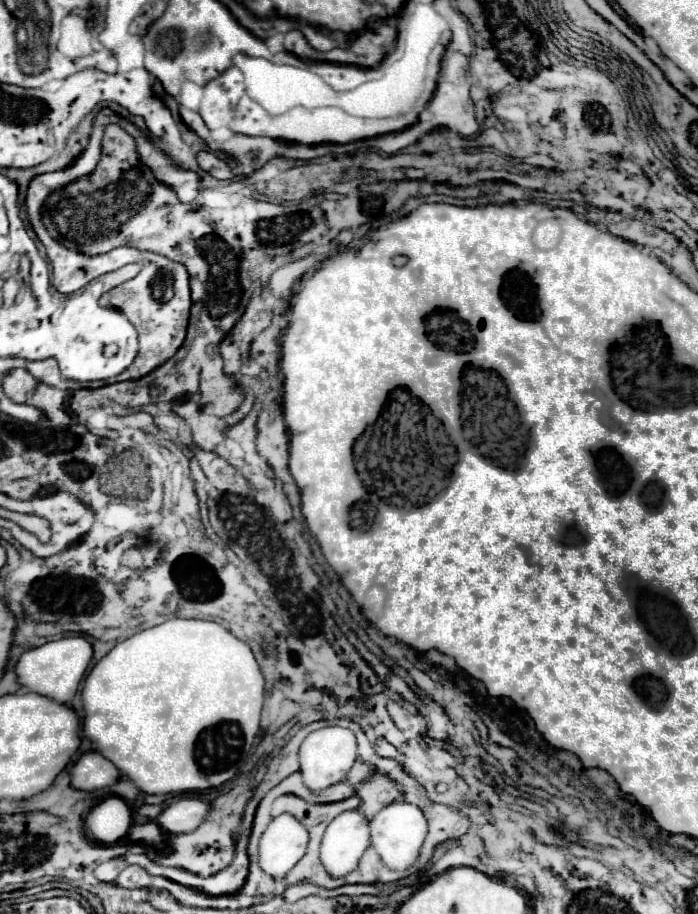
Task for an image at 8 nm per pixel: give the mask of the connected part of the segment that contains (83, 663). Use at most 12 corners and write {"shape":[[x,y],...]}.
{"shape":[[68,636],[24,652],[24,690],[68,704],[92,644]]}

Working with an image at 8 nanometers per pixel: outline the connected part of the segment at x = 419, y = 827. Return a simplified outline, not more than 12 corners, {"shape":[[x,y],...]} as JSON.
{"shape":[[392,802],[370,820],[372,846],[392,870],[418,858],[424,812]]}

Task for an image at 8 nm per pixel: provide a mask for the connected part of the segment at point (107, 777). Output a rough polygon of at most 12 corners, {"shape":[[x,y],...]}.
{"shape":[[86,752],[72,768],[76,790],[98,790],[120,780],[100,752]]}

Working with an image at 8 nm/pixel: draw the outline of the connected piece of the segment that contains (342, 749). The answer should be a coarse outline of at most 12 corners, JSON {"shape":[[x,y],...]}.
{"shape":[[340,726],[310,732],[300,772],[310,790],[342,782],[358,760],[356,736]]}

